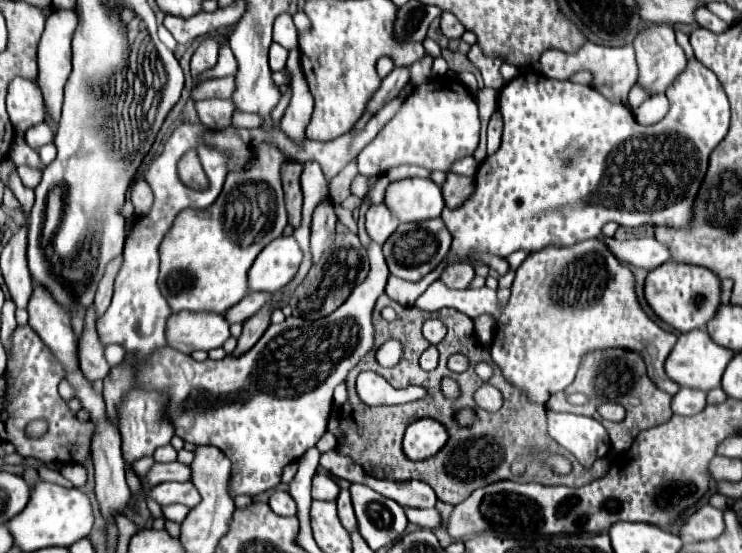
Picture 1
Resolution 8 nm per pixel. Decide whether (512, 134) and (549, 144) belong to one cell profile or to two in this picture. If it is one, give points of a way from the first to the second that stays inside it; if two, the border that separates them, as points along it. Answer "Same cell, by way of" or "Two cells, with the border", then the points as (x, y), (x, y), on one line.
Same cell, by way of (548, 140)

